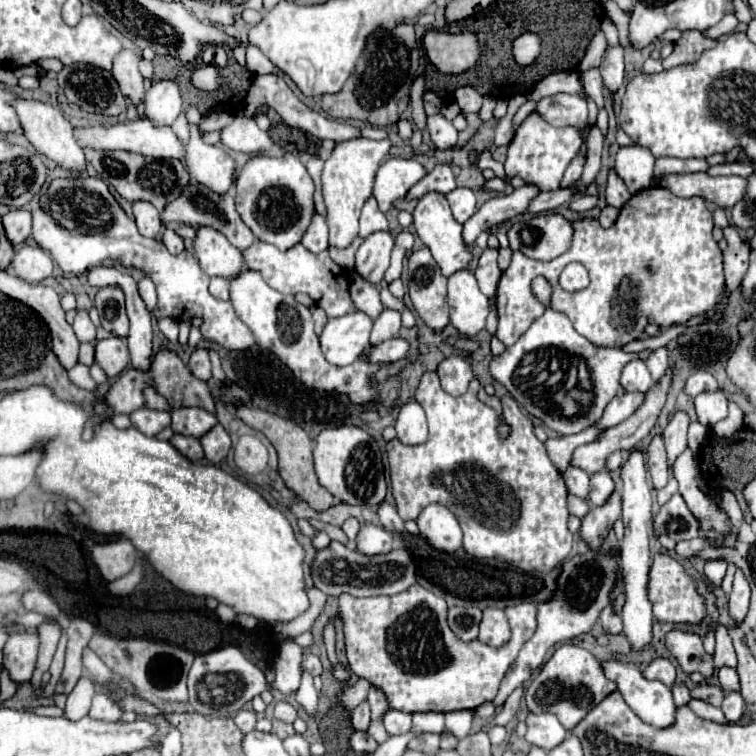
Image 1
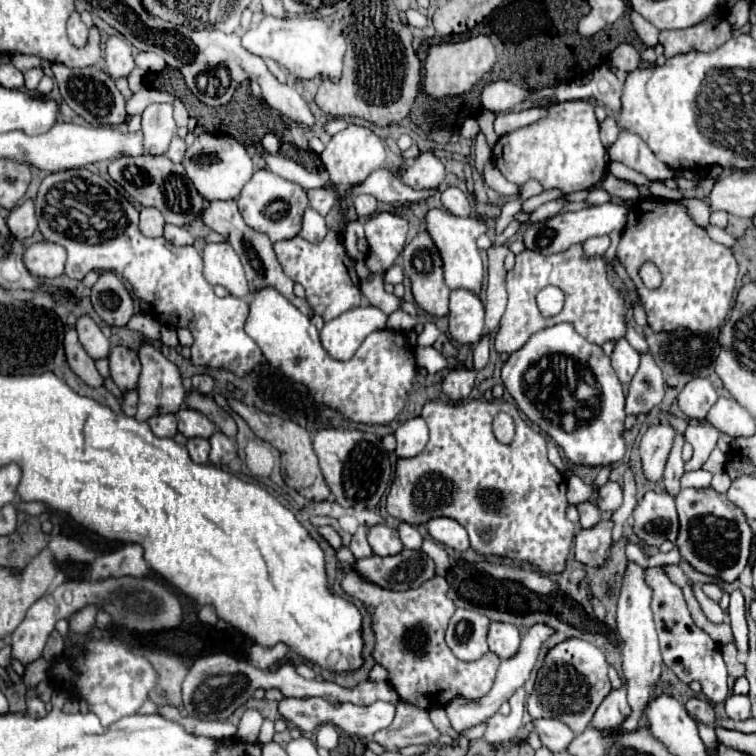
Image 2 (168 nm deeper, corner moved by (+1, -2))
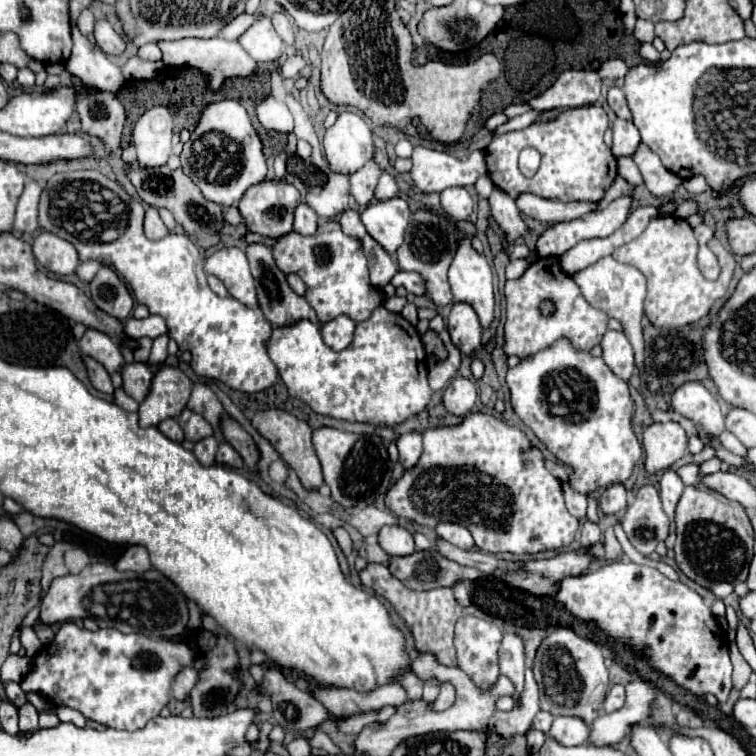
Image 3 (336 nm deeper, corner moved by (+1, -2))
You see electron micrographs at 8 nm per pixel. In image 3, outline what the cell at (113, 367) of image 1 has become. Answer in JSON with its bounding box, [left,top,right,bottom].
[120,362,154,402]

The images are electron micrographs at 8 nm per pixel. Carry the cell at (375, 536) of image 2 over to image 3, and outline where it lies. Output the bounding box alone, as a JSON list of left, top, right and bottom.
[378,526,416,556]

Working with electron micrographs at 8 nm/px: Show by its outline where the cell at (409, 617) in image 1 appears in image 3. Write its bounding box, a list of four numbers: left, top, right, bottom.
[360,564,462,666]

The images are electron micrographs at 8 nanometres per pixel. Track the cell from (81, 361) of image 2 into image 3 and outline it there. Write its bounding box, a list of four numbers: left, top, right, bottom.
[82,356,114,394]

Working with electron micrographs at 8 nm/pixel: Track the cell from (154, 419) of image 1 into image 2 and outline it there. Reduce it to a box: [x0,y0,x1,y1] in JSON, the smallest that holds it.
[148,414,178,438]

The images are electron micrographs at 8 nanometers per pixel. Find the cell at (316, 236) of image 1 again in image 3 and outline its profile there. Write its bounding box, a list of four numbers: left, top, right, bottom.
[294,204,318,236]

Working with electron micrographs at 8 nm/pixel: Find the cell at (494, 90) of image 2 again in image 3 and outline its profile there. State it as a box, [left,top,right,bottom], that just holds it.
[528,70,600,110]

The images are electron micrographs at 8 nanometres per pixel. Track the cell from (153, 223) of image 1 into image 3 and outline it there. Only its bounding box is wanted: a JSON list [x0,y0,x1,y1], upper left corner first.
[144,206,168,240]

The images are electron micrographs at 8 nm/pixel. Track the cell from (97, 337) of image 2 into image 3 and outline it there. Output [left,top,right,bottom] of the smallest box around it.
[80,328,124,372]

